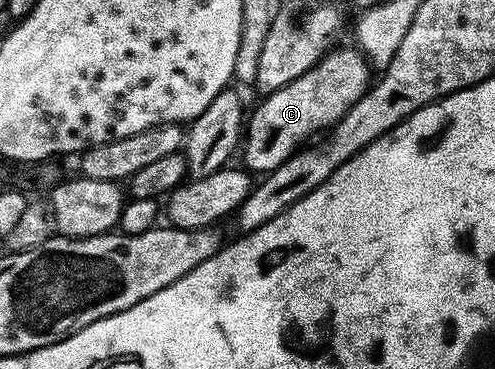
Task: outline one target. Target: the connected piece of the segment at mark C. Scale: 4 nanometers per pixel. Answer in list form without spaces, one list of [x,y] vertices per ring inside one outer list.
[[[353,47],[337,48],[327,52],[313,68],[309,68],[303,76],[297,76],[291,84],[269,93],[263,99],[266,101],[251,116],[249,113],[240,156],[246,159],[252,171],[265,174],[276,170],[276,166],[294,155],[299,145],[311,139],[309,136],[317,128],[325,129],[337,122],[352,105],[360,102],[360,98],[371,87],[372,68],[366,56]]]

